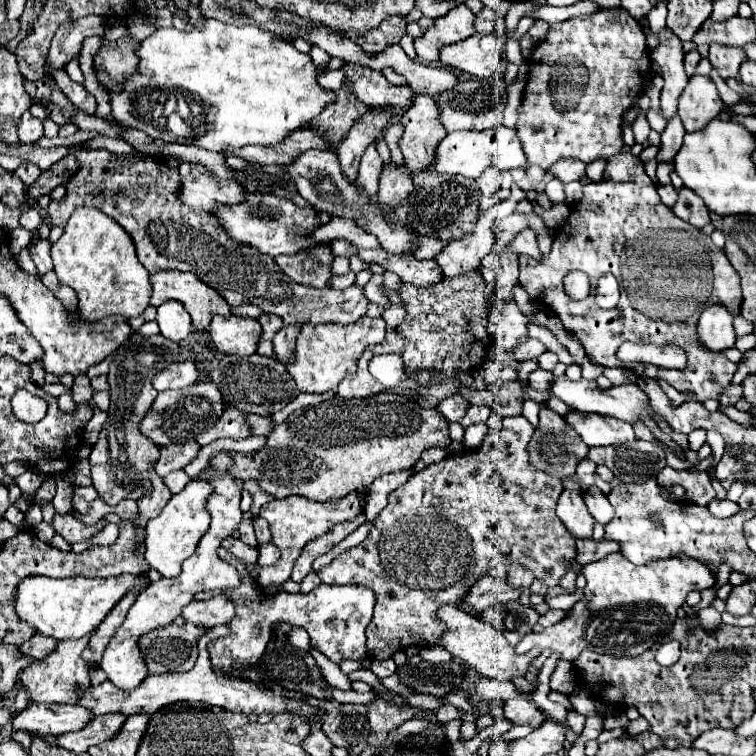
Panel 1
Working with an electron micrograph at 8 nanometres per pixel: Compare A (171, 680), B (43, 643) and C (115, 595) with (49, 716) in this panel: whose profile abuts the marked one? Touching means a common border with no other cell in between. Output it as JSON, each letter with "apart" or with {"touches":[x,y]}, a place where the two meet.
{"A":{"touches":[85,708]},"B":"apart","C":"apart"}

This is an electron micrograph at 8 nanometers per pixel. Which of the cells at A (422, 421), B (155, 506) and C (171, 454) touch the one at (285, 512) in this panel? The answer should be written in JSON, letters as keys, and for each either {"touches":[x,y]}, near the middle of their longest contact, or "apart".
{"A":{"touches":[313,500]},"B":"apart","C":"apart"}

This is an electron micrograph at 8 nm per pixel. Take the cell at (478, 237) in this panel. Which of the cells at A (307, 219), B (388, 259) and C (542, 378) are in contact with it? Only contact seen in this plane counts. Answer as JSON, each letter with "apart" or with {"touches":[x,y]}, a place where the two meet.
{"A":"apart","B":{"touches":[438,266]},"C":"apart"}

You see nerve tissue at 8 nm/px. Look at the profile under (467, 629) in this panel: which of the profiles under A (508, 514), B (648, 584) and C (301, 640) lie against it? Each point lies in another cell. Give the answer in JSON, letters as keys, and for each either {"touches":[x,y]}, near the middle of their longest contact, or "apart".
{"A":{"touches":[440,620]},"B":{"touches":[526,652]},"C":"apart"}

